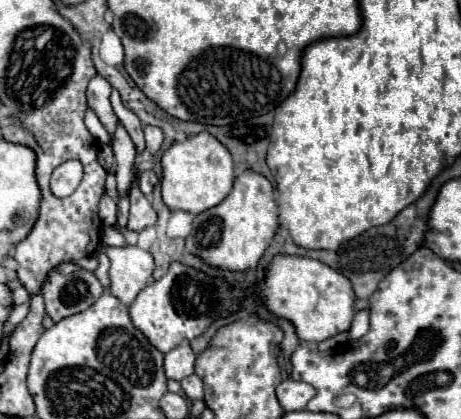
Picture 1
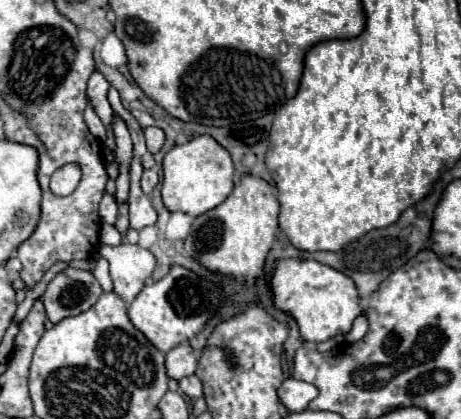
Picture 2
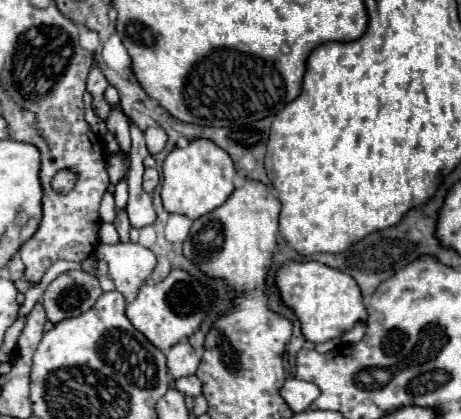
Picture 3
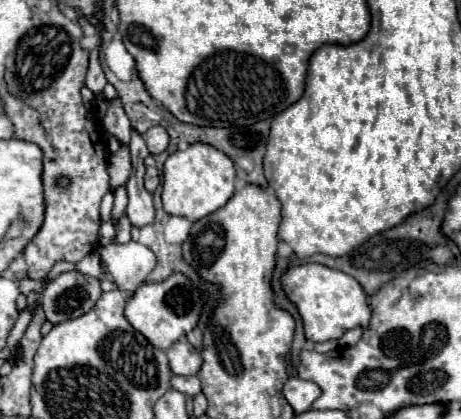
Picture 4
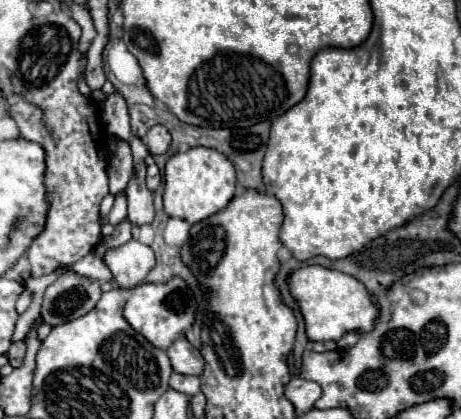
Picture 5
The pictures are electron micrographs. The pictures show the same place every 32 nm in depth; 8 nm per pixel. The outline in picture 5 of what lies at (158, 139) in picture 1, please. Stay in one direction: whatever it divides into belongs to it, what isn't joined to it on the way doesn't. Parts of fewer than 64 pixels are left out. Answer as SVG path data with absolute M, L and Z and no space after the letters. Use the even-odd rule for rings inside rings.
M154 126L148 130L148 134L144 136L144 142L148 144L150 154L164 154L170 146L170 132L166 126Z

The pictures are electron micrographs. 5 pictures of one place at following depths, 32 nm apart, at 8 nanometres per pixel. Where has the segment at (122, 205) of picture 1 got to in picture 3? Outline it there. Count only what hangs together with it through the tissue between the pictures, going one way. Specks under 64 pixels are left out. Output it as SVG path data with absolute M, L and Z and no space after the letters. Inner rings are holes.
M124 210L116 216L114 226L116 226L118 234L120 234L120 242L128 242L128 240L130 240L130 238L128 238L128 232L130 232L130 222L128 222L128 216L126 216L126 212L124 212Z

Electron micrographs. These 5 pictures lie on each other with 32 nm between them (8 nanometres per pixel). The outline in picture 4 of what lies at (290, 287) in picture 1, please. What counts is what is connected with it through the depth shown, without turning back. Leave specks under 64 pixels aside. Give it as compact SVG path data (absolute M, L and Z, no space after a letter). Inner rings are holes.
M304 264L304 266L292 266L282 276L284 290L288 298L296 304L302 320L304 320L304 334L312 342L326 342L326 340L338 340L346 330L352 328L368 328L372 310L368 306L368 296L358 280L352 276L332 270L322 264Z

